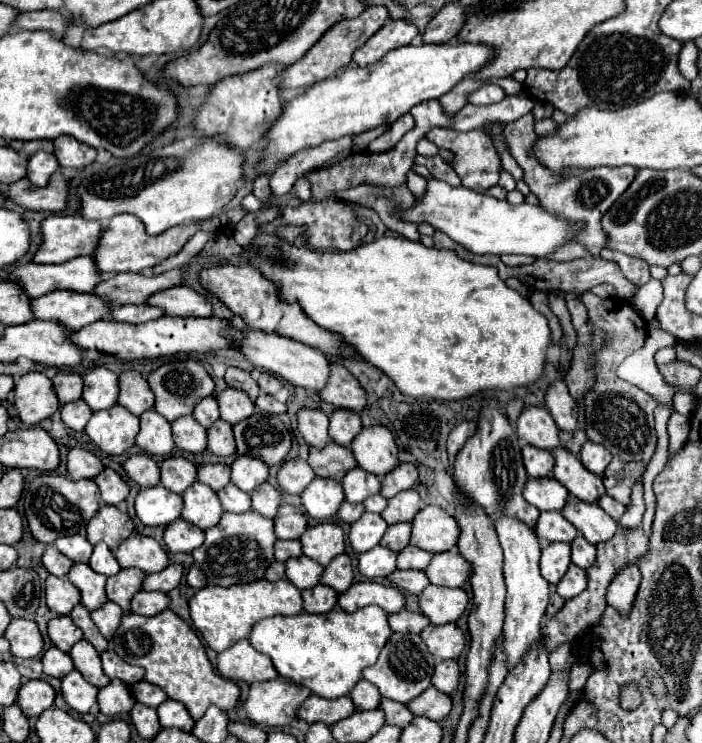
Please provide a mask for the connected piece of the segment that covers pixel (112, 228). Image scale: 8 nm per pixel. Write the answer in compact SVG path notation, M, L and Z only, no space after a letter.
M116 215L108 223L104 223L104 229L102 229L98 245L92 253L92 259L94 259L94 265L100 273L116 273L116 275L118 273L142 273L144 269L162 263L170 253L180 251L184 247L184 243L196 231L200 231L200 229L206 231L206 227L208 227L208 223L204 223L204 225L190 223L188 227L186 225L172 227L156 237L150 237L150 235L146 235L140 219L136 219L134 215Z

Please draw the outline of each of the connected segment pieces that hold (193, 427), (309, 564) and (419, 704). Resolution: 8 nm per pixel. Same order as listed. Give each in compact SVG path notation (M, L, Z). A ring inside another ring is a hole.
M182 417L172 423L176 447L188 453L202 453L208 447L206 429L194 417Z
M306 555L286 561L286 577L298 589L312 589L312 585L320 583L322 573L324 573L324 567Z
M436 687L428 689L428 693L424 693L424 697L416 697L416 701L410 701L408 707L412 709L414 715L420 717L428 717L432 721L442 721L448 717L450 709L452 709L452 699L444 693L440 693Z

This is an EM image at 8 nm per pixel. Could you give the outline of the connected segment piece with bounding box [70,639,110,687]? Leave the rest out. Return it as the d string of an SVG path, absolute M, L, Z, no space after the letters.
M86 639L78 641L72 647L70 655L72 655L72 661L74 661L76 669L86 677L88 683L92 683L94 687L106 687L110 683L110 679L102 671L100 653Z

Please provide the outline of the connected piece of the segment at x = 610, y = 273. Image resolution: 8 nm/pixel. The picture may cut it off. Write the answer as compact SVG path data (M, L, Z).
M436 233L434 235L434 245L436 249L448 249L448 251L454 251L458 257L462 259L468 259L472 263L482 263L482 265L490 265L490 267L496 267L498 269L498 275L502 279L510 279L510 277L516 277L520 279L522 283L526 283L530 289L534 291L562 291L562 293L584 293L588 291L590 287L598 285L598 283L610 283L614 285L616 293L622 297L622 299L632 299L634 293L638 291L638 287L628 281L620 267L614 263L614 261L606 261L606 259L600 259L600 257L582 257L582 259L574 259L574 261L566 261L566 263L558 263L558 261L546 261L546 259L536 259L534 263L530 265L520 265L520 267L508 267L500 261L500 257L496 255L474 255L474 253L464 253L460 249L460 245L456 245L450 237L444 237L444 233Z

